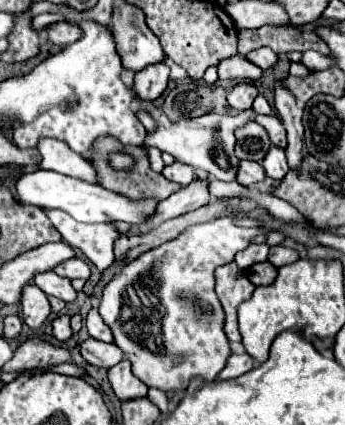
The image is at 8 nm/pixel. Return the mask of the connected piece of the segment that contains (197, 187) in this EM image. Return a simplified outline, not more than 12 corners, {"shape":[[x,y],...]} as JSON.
{"shape":[[194,180],[156,206],[146,222],[162,222],[192,212],[208,202],[206,180]]}

